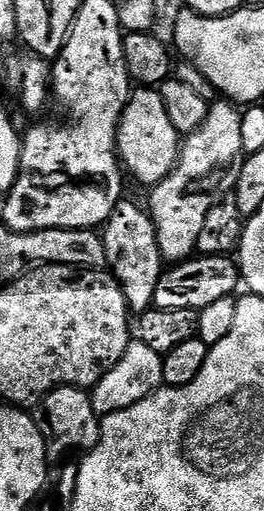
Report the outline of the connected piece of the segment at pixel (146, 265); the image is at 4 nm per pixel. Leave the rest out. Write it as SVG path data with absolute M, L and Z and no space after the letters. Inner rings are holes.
M122 200L103 227L105 261L113 277L123 288L123 296L133 312L148 310L153 306L155 288L163 273L163 259L153 215L144 205L141 206Z

